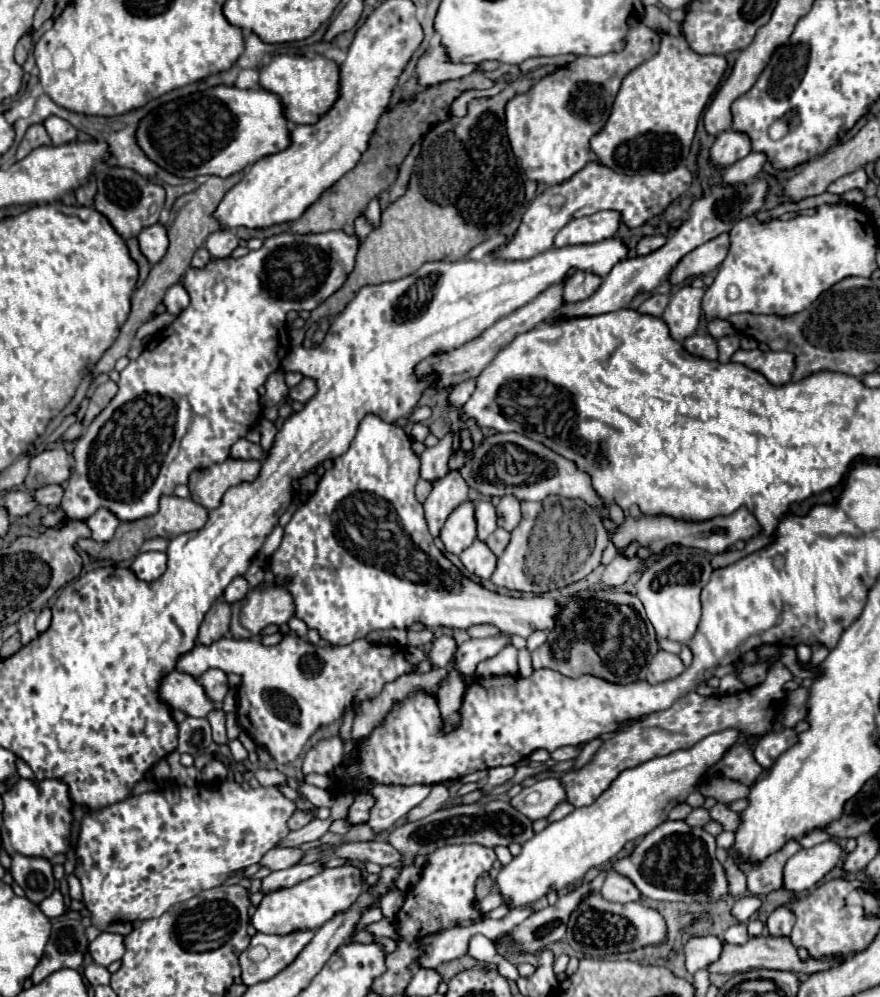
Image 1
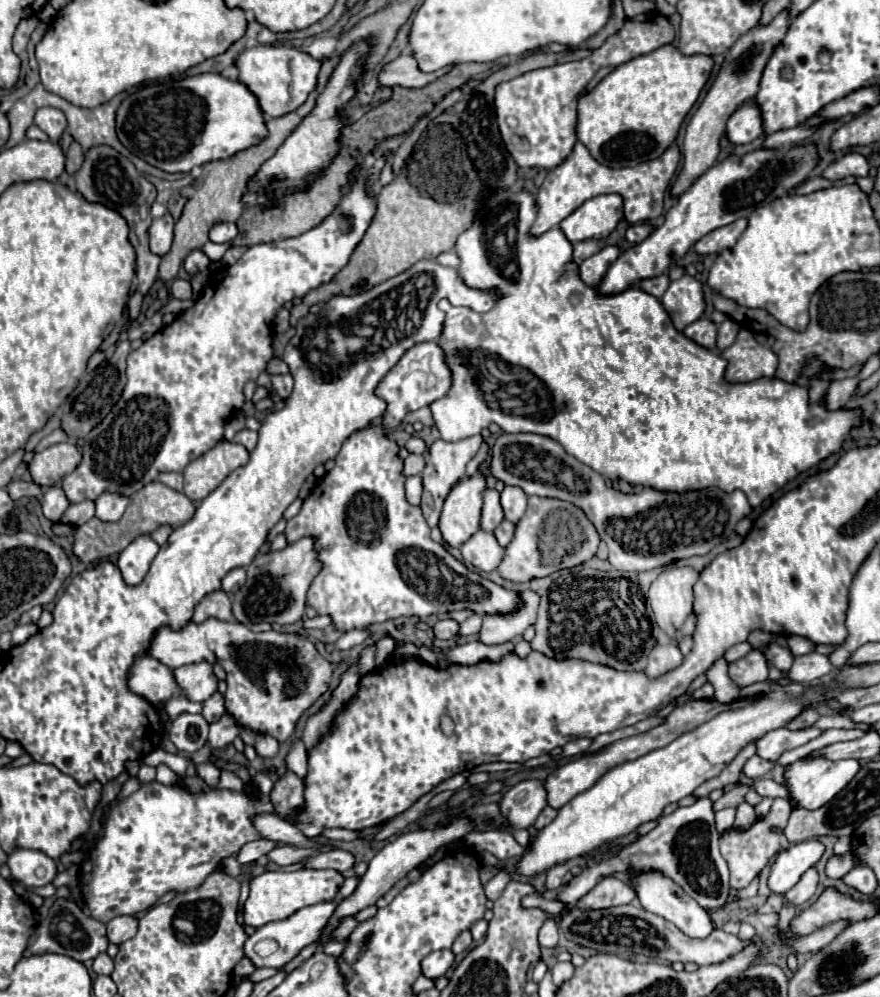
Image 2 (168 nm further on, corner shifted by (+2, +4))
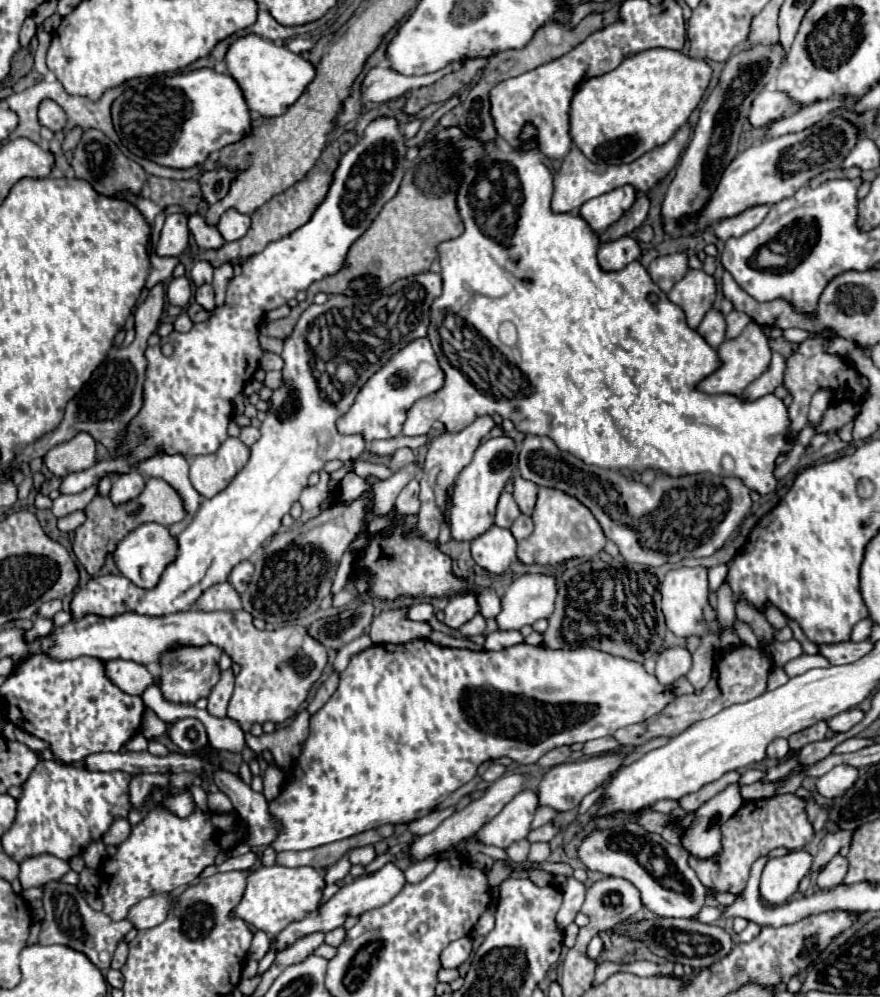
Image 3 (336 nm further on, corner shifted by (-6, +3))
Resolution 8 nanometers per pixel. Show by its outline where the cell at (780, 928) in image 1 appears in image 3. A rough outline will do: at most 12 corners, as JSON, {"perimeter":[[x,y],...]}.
{"perimeter":[[827,832],[819,842],[813,870],[821,870],[849,846],[853,832]]}

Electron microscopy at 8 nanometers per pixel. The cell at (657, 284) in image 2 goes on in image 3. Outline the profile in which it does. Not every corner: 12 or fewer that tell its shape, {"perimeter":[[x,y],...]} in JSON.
{"perimeter":[[687,254],[659,256],[649,276],[667,294],[689,270]]}

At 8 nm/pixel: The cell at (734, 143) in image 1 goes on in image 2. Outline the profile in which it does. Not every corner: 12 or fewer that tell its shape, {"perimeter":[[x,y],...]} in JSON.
{"perimeter":[[753,99],[727,121],[727,139],[747,145],[761,133],[761,113]]}

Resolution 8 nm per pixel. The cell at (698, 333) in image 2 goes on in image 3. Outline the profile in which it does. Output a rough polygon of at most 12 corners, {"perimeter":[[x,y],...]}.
{"perimeter":[[711,308],[697,332],[711,348],[725,340],[725,316]]}

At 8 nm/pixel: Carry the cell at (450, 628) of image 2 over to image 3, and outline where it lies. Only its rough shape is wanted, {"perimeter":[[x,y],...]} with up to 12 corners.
{"perimeter":[[455,592],[445,606],[445,624],[459,628],[479,612],[475,592]]}

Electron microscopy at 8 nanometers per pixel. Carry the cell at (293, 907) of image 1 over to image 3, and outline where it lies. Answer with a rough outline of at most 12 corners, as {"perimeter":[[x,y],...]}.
{"perimeter":[[309,866],[249,872],[231,916],[275,936],[319,906]]}

